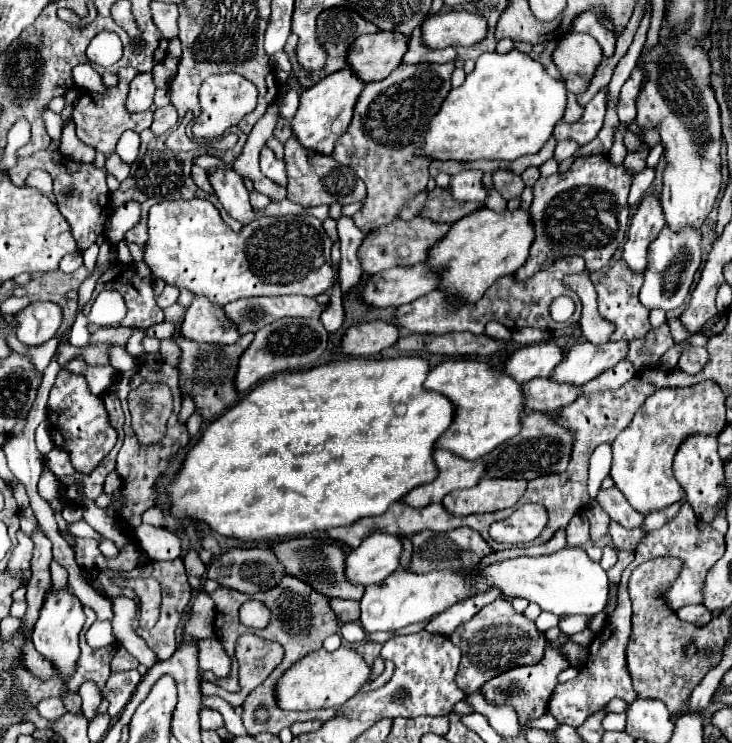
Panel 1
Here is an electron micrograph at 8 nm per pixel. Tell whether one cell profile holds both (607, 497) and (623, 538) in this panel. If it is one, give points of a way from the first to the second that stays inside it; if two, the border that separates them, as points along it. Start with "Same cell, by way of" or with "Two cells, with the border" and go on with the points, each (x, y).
Two cells, with the border (611, 520), (615, 520), (617, 523), (620, 523), (623, 527), (625, 527), (625, 529), (640, 528)

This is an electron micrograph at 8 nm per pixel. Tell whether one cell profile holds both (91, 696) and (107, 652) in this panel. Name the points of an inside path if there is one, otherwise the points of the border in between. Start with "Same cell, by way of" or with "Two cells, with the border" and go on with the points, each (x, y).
Two cells, with the border (78, 692), (79, 687), (82, 687), (82, 684), (86, 682), (95, 682), (96, 684), (98, 684), (100, 688)

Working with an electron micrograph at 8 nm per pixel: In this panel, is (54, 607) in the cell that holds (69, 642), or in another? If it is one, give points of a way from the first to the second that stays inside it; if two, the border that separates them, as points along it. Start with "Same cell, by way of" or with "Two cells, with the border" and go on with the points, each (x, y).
Same cell, by way of (56, 629)

